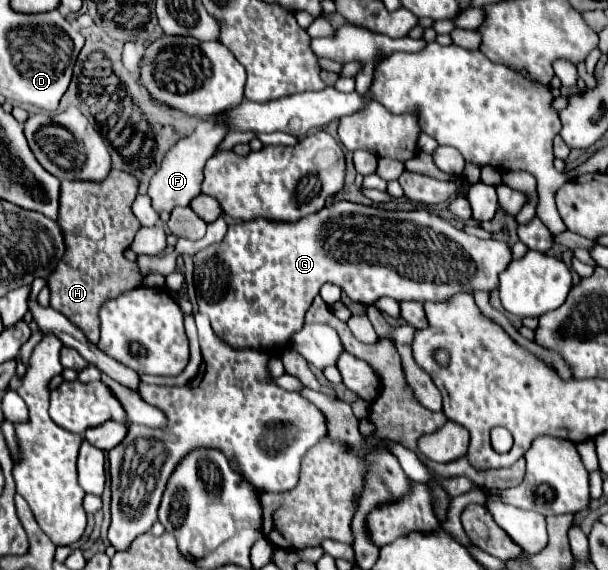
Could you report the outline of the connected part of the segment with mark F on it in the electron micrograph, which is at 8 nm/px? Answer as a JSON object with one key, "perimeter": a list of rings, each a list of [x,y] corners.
{"perimeter":[[[201,120],[199,126],[191,136],[181,138],[175,142],[169,150],[167,156],[161,162],[161,168],[153,174],[151,184],[149,184],[149,198],[153,202],[153,208],[159,212],[171,212],[175,206],[189,206],[193,196],[201,192],[201,172],[205,168],[205,162],[217,152],[217,146],[225,138],[225,128],[219,122],[205,122]]]}

